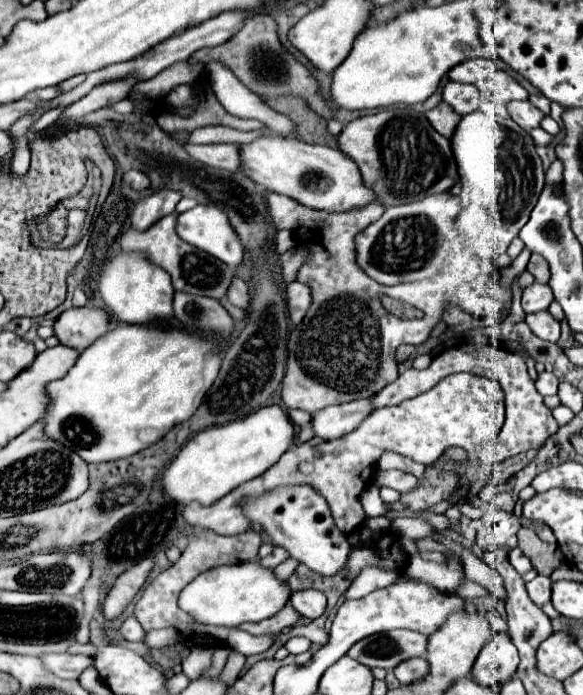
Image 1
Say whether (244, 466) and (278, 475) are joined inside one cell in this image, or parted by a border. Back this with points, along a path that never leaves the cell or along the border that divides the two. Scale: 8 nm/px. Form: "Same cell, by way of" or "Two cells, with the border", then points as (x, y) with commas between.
Two cells, with the border (207, 506), (216, 503), (216, 501), (225, 497), (228, 493), (236, 490), (236, 487), (263, 475), (270, 467), (276, 465), (280, 457), (295, 443)

